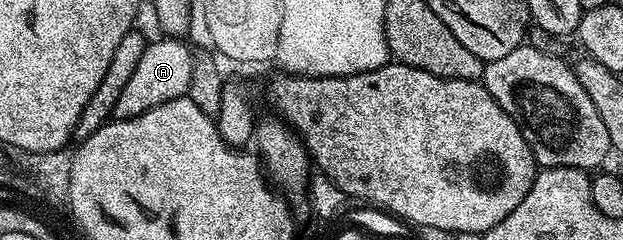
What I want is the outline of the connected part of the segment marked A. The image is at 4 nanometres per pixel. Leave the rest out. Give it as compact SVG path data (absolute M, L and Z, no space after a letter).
M179 38L159 39L148 43L141 62L137 62L137 70L133 70L129 82L119 91L114 119L137 118L137 114L145 114L145 110L153 110L153 106L161 106L161 102L173 102L173 98L187 95L193 71L192 49L187 49Z

